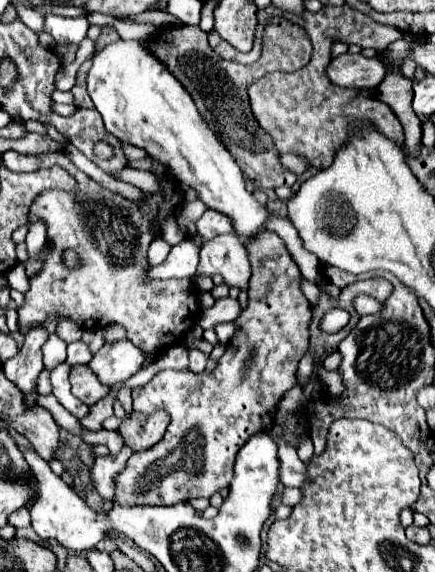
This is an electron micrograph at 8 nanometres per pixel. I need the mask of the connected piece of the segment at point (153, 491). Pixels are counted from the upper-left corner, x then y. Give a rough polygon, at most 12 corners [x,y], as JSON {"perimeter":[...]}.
{"perimeter":[[284,240],[246,246],[248,306],[212,372],[132,390],[166,436],[132,454],[118,504],[228,488],[276,422],[312,306]]}

